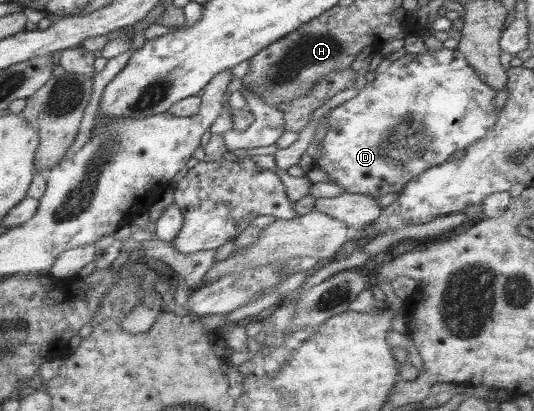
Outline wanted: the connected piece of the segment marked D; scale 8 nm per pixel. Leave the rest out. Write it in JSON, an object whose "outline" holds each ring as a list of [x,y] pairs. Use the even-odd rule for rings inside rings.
{"outline":[[[431,44],[423,53],[404,54],[392,61],[384,72],[375,74],[373,81],[367,82],[359,91],[355,91],[352,98],[330,109],[327,131],[320,141],[319,161],[313,164],[313,168],[325,173],[331,185],[335,184],[349,194],[379,197],[388,193],[398,193],[405,187],[405,183],[417,178],[423,171],[445,162],[453,151],[465,151],[478,139],[485,137],[497,121],[498,109],[493,106],[496,102],[497,90],[481,81],[481,76],[465,61],[465,55],[456,49],[450,50]]]}

